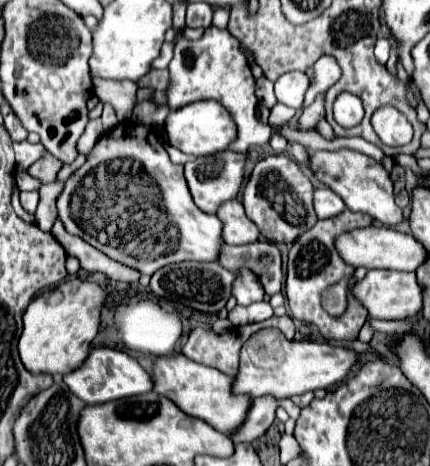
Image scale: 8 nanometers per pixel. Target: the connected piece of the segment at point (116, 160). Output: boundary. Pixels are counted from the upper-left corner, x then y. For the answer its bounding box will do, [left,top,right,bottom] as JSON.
[57,123,223,275]

